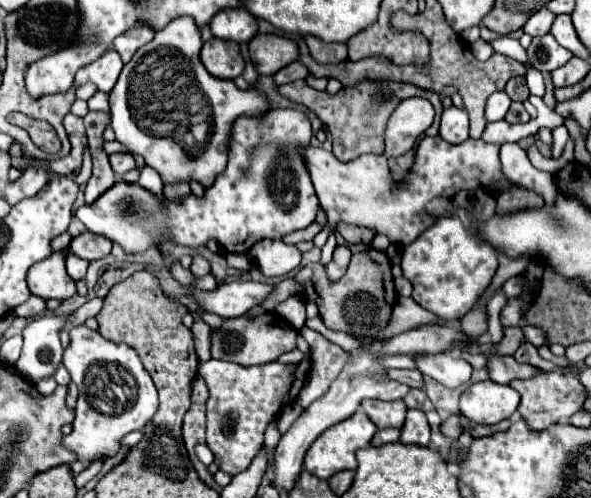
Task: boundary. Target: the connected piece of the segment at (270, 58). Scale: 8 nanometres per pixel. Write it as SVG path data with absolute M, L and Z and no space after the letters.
M256 34L248 46L256 70L264 76L276 74L278 68L284 68L298 58L296 42L274 34Z

